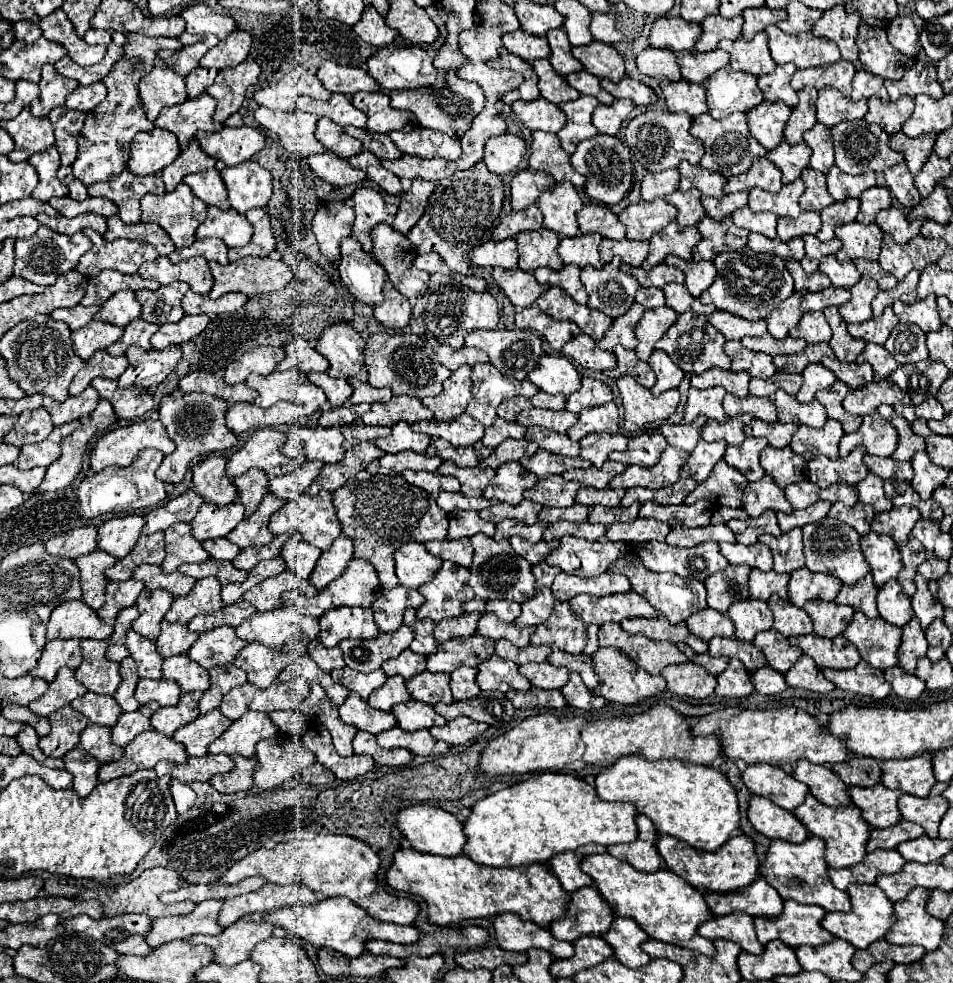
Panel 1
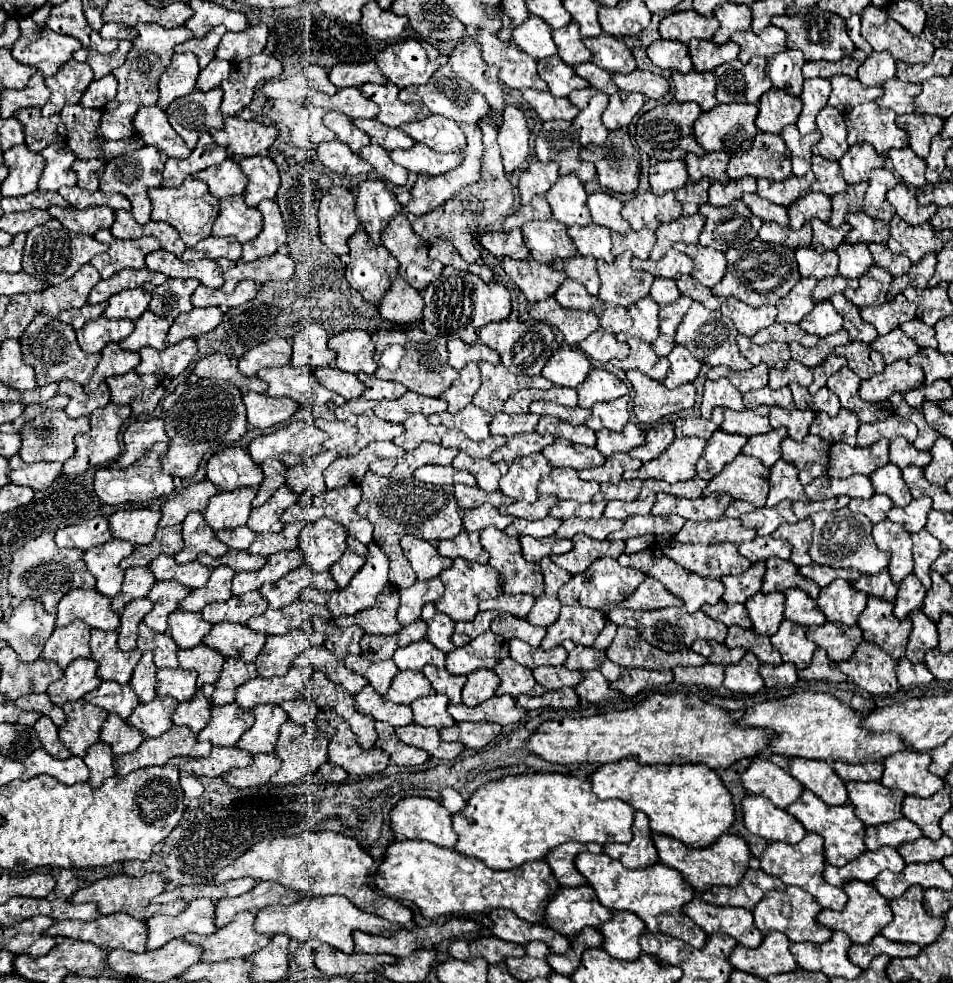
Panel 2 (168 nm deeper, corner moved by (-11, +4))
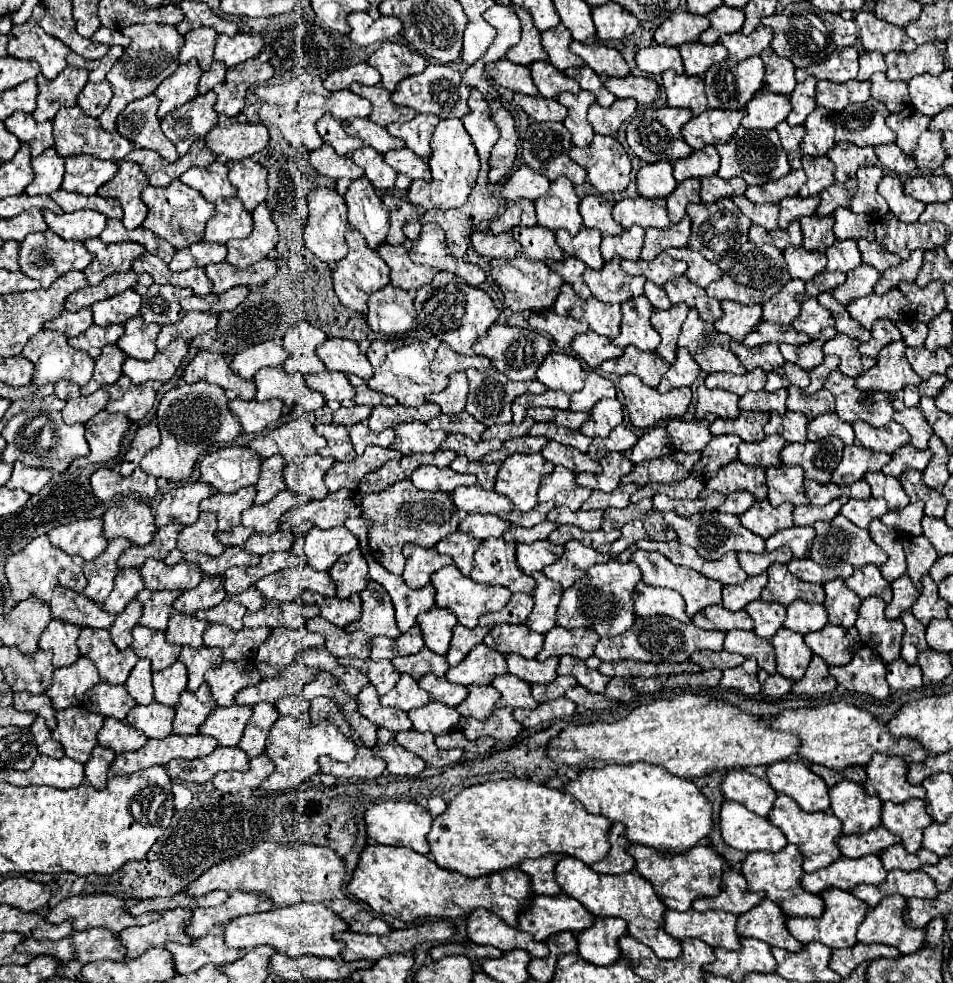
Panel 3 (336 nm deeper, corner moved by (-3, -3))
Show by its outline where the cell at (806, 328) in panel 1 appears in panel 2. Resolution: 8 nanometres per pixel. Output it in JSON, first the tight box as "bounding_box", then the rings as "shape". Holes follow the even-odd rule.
{"bounding_box":[799,300,843,338],"shape":[[[829,300],[815,304],[815,308],[807,314],[807,318],[803,318],[799,322],[799,326],[807,334],[817,334],[819,338],[835,334],[837,330],[841,330],[841,324],[843,324],[843,318],[835,312],[835,308]]]}

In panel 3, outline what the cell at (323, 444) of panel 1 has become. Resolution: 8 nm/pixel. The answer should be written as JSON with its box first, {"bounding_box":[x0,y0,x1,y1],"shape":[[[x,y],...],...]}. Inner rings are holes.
{"bounding_box":[315,425,355,461],"shape":[[[315,425],[315,431],[327,439],[321,455],[333,457],[335,461],[349,461],[355,457],[355,451],[349,441],[349,429],[343,425]]]}

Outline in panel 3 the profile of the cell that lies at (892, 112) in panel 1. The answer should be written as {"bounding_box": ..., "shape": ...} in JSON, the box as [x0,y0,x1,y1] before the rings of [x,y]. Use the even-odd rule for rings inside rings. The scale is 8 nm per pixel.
{"bounding_box":[871,73,909,113],"shape":[[[885,73],[871,77],[871,97],[883,101],[891,113],[903,111],[909,105],[909,89],[905,81],[889,81]]]}

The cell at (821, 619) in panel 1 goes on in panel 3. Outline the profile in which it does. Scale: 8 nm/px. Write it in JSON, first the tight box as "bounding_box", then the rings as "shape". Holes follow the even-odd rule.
{"bounding_box":[823,579,861,627],"shape":[[[835,579],[823,585],[825,587],[825,609],[829,613],[829,623],[837,627],[853,627],[857,611],[861,605],[859,595],[855,595],[843,579]]]}

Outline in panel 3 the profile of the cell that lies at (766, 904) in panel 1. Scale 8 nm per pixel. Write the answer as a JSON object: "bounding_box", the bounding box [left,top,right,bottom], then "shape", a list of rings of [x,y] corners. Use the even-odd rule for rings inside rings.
{"bounding_box":[693,869,763,915],"shape":[[[725,869],[721,877],[721,893],[717,897],[695,899],[693,909],[703,911],[727,911],[733,915],[741,915],[755,907],[763,899],[763,891],[753,893],[745,881],[745,877],[733,869]]]}

